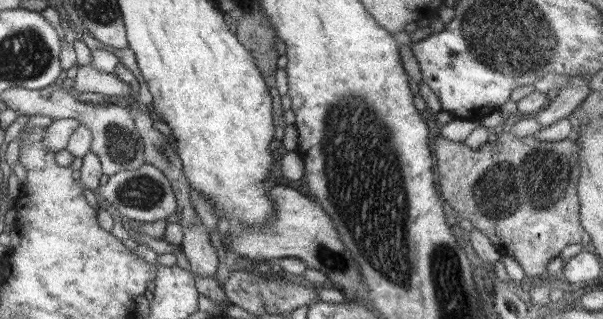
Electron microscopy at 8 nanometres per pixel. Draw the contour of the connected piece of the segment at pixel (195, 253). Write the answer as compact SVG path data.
M199 219L195 224L182 228L182 234L183 238L179 248L182 257L187 259L191 274L202 278L212 276L218 268L218 258Z

